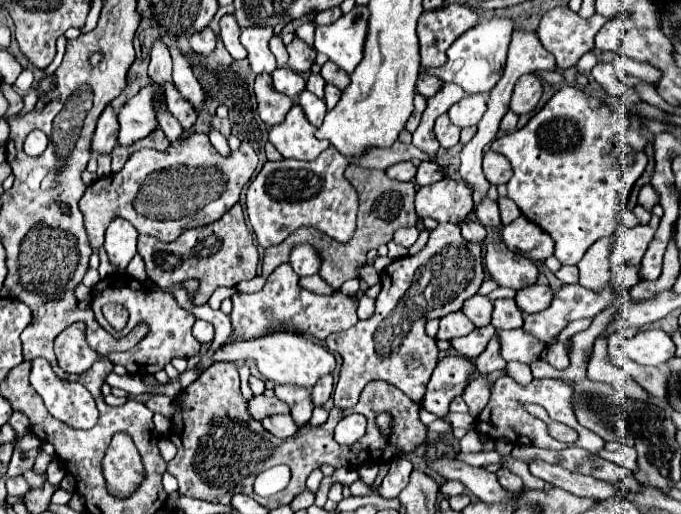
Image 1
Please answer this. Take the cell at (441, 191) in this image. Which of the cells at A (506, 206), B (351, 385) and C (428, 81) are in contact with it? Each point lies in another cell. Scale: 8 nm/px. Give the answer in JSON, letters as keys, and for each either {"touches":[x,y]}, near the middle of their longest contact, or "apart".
{"A":"apart","B":{"touches":[449,222]},"C":"apart"}

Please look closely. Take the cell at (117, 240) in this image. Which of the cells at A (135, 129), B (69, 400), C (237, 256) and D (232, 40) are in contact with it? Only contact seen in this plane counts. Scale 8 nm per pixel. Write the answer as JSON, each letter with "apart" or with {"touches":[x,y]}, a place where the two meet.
{"A":"apart","B":"apart","C":{"touches":[136,244]},"D":"apart"}

